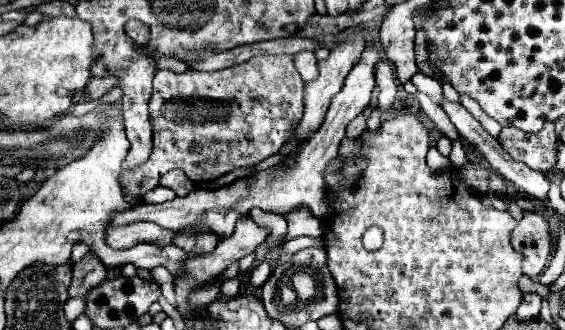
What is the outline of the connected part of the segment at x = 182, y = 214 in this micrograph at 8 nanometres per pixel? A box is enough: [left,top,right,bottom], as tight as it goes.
[106,48,382,236]

